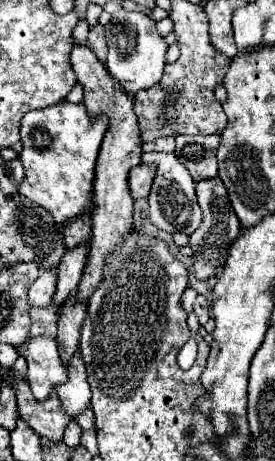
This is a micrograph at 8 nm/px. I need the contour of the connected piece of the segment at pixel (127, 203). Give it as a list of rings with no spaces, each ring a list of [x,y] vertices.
[[[72,45],[70,51],[70,63],[78,77],[78,83],[84,89],[84,105],[90,117],[108,115],[110,125],[104,135],[104,141],[100,145],[100,155],[96,159],[96,179],[94,179],[94,201],[96,207],[92,209],[92,239],[90,239],[90,257],[88,265],[84,269],[82,281],[78,285],[76,299],[88,301],[88,297],[94,293],[102,279],[102,267],[108,251],[116,249],[118,243],[124,239],[124,235],[132,229],[132,197],[128,191],[128,171],[140,163],[142,155],[142,141],[140,141],[140,129],[138,119],[132,109],[132,99],[116,87],[116,81],[108,75],[108,69],[98,61],[94,51],[86,45]]]

